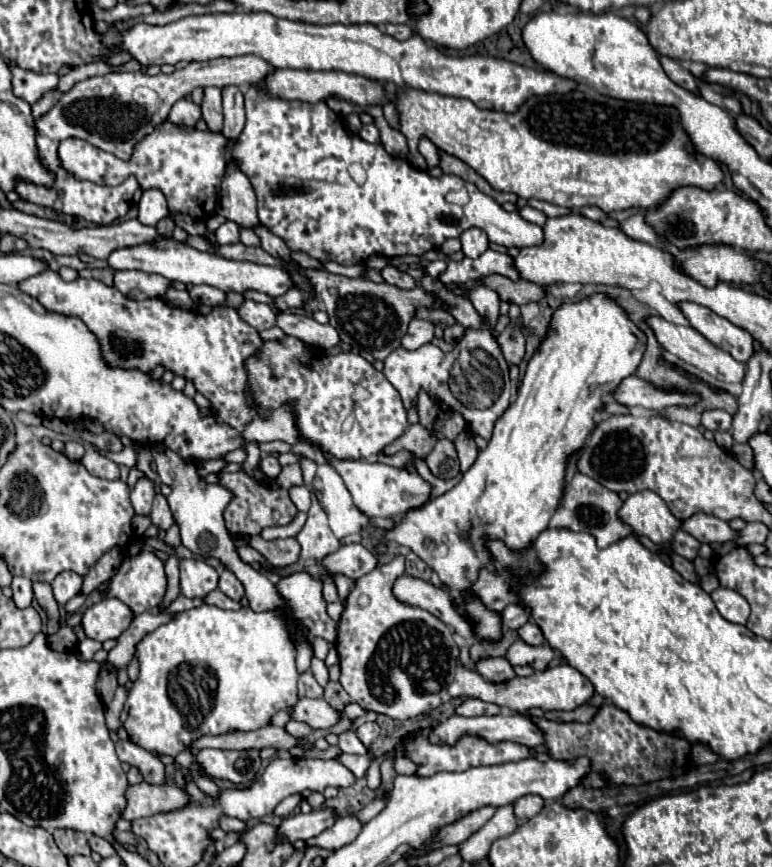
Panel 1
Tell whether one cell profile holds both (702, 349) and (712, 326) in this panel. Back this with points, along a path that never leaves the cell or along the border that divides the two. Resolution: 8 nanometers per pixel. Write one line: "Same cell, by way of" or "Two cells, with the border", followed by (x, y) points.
Two cells, with the border (689, 327), (697, 330), (704, 338), (712, 342), (714, 346), (725, 350), (736, 360), (746, 363)

